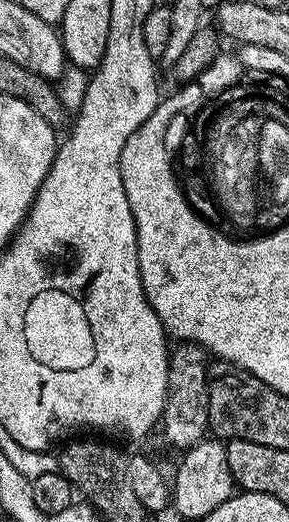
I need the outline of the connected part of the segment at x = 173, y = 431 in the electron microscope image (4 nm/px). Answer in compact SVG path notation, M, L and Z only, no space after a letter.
M181 341L176 346L169 353L167 397L165 398L165 408L161 414L159 427L160 430L165 430L165 439L167 442L174 443L175 446L181 447L180 449L188 449L204 440L209 431L209 380L211 378L211 367L205 364L207 352L198 343Z

